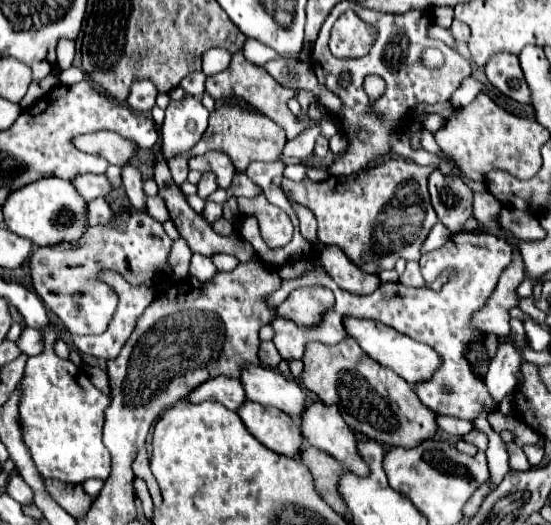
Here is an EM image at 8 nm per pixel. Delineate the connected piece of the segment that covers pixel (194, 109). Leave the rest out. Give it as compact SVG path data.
M186 95L182 101L170 101L162 125L162 151L170 159L174 153L192 149L208 127L208 109L200 99Z

